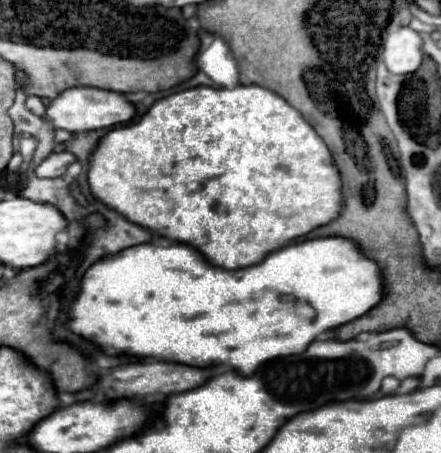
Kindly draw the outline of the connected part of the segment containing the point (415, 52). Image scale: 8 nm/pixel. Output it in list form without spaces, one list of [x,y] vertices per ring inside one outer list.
[[[408,26],[384,36],[384,62],[392,74],[412,74],[422,64],[422,38]]]

